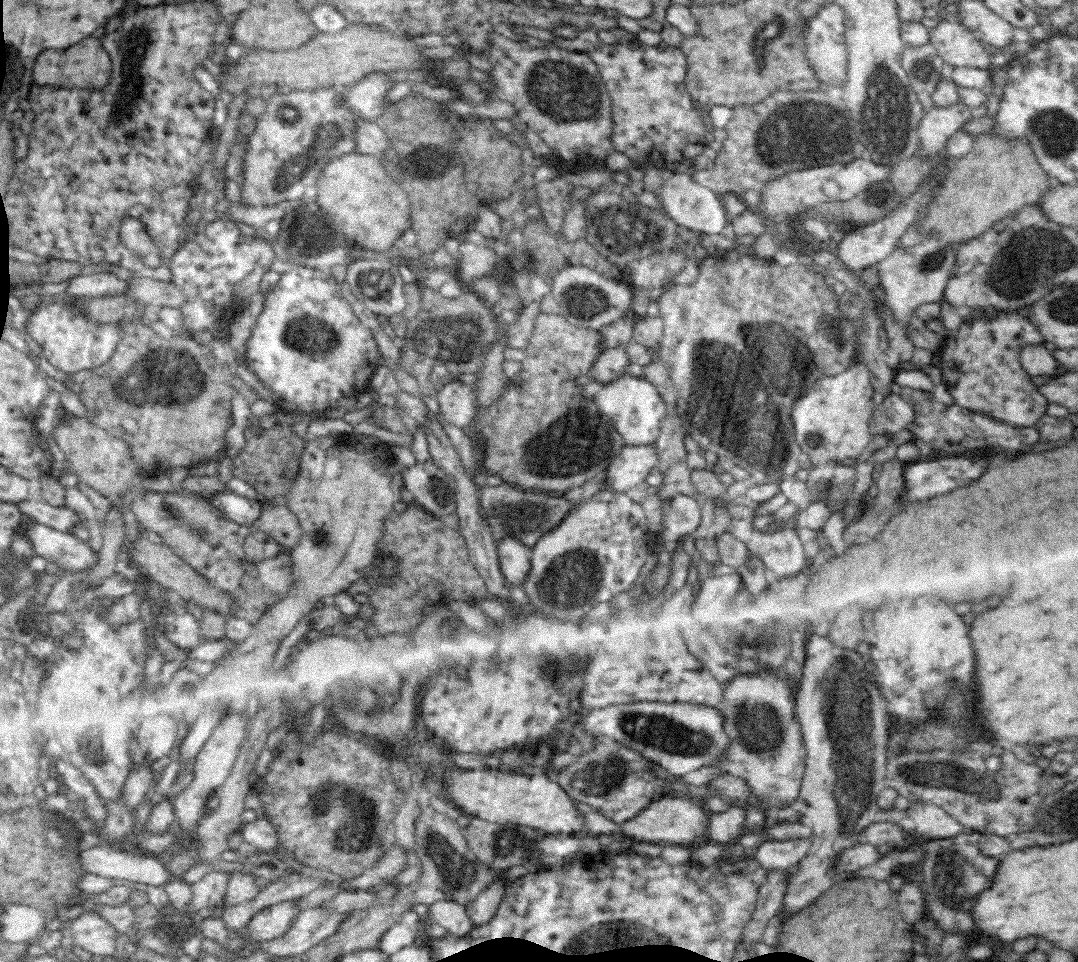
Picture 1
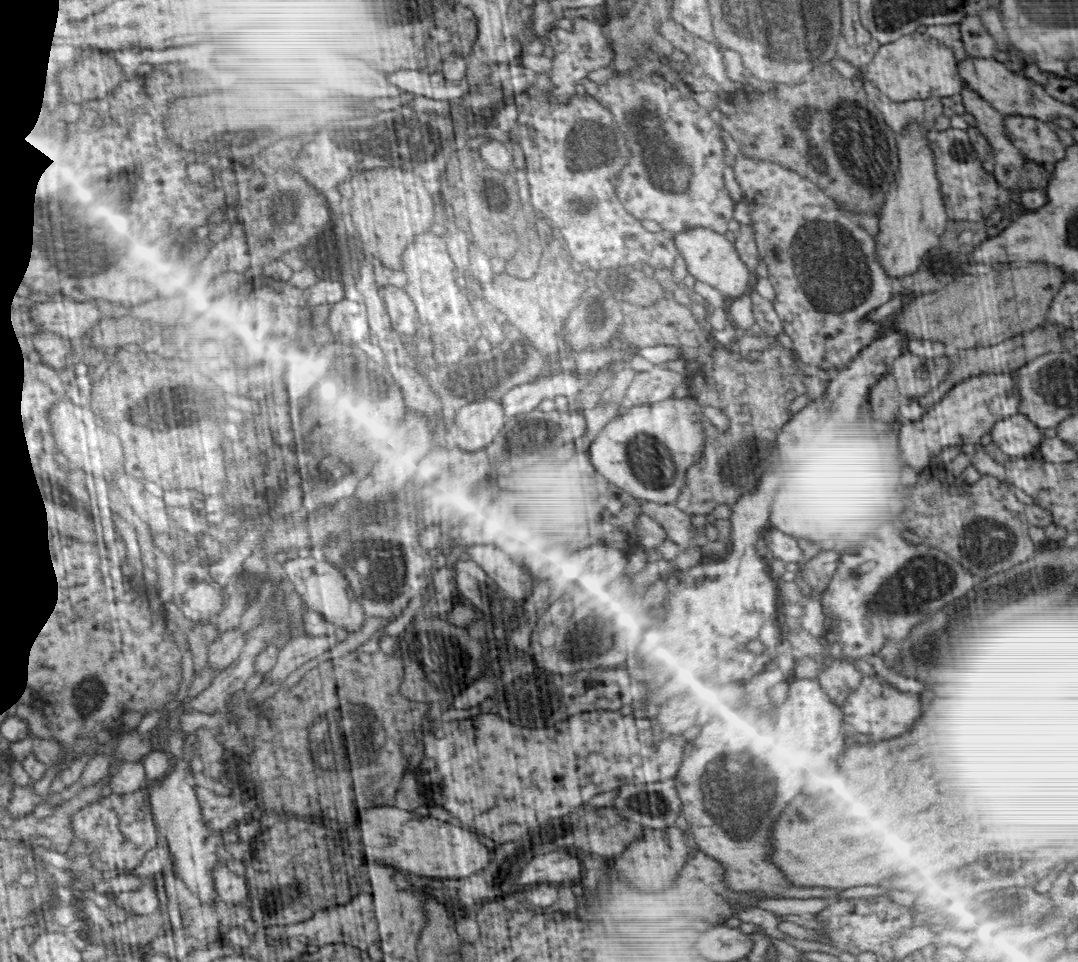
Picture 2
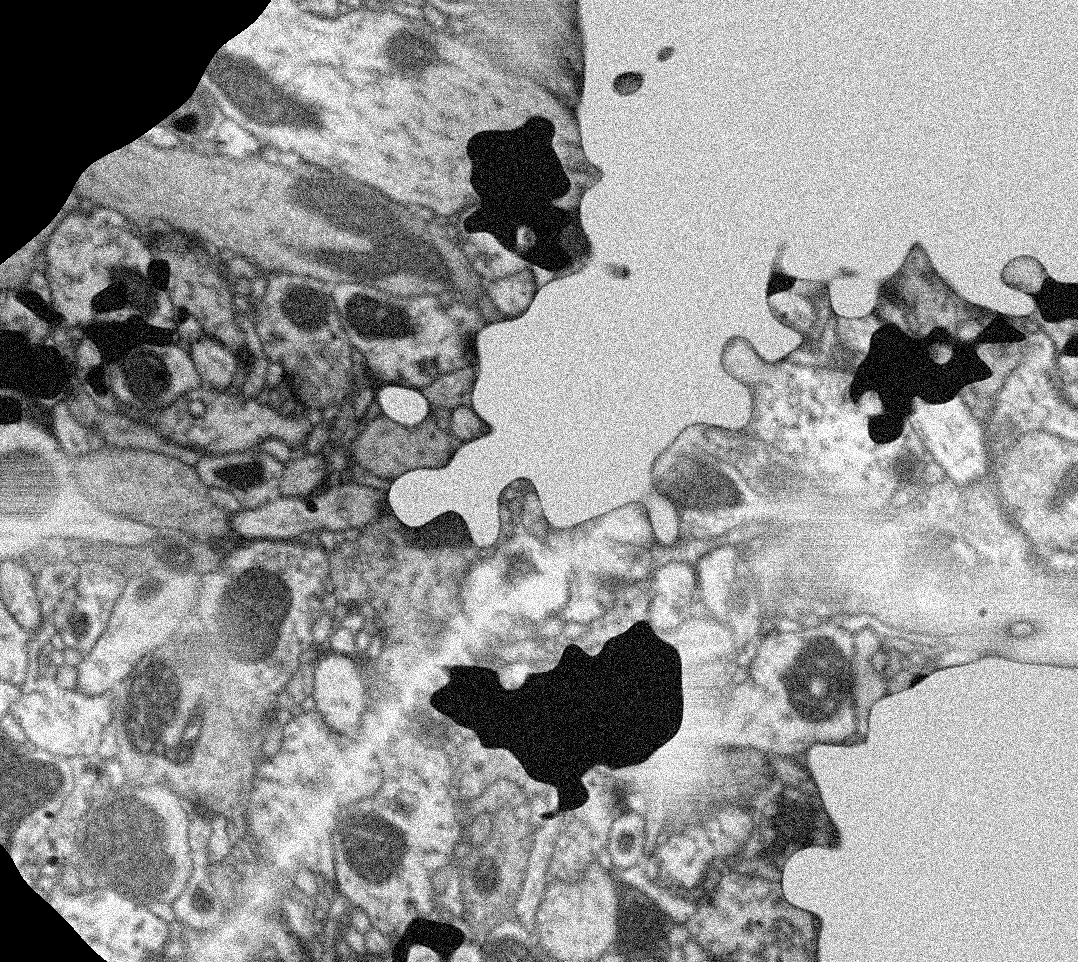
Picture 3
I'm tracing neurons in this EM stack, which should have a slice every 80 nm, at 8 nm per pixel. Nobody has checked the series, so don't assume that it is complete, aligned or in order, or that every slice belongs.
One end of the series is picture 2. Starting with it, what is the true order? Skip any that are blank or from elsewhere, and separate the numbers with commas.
2, 3, 1

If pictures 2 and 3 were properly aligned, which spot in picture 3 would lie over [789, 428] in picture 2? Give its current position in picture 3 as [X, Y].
[388, 518]

